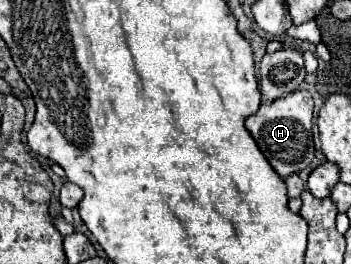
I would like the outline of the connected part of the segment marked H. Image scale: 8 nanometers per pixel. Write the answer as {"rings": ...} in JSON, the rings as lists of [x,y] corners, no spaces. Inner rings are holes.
{"rings":[[[294,91],[272,103],[262,103],[260,109],[246,119],[246,129],[252,133],[260,151],[282,179],[286,179],[290,173],[306,169],[314,159],[314,145],[306,145],[312,143],[312,113],[312,95],[308,91]]]}

